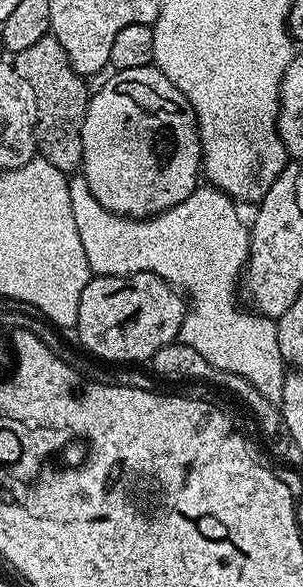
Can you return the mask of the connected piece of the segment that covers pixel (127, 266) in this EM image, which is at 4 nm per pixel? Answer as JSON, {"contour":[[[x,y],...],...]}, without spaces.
{"contour":[[[75,175],[69,181],[69,203],[73,207],[73,223],[81,235],[81,247],[85,247],[85,259],[92,274],[101,277],[124,277],[126,273],[155,273],[165,279],[172,287],[191,289],[189,293],[189,312],[179,329],[183,344],[193,347],[197,355],[209,359],[213,367],[243,377],[265,399],[278,402],[281,399],[282,372],[267,366],[267,349],[277,350],[276,322],[270,317],[260,317],[254,311],[242,313],[231,300],[237,293],[237,278],[247,264],[247,252],[251,246],[248,226],[239,218],[236,202],[220,189],[214,187],[196,187],[181,203],[163,213],[156,213],[146,219],[122,217],[97,203],[89,191],[87,181],[82,175]]]}

